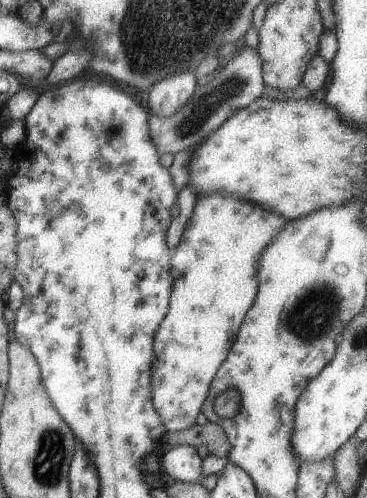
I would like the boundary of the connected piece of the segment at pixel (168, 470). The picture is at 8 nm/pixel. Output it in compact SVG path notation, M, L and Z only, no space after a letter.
M178 445L161 456L161 470L174 481L200 482L202 460L193 445Z

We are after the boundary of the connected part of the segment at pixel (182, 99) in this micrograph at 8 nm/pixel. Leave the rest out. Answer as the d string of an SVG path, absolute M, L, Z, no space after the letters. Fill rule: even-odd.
M193 70L156 81L145 90L151 113L160 113L164 117L171 116L175 110L183 108L183 104L191 98L196 86Z

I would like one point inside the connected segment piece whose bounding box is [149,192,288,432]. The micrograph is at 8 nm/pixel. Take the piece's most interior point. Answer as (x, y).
(213, 265)

